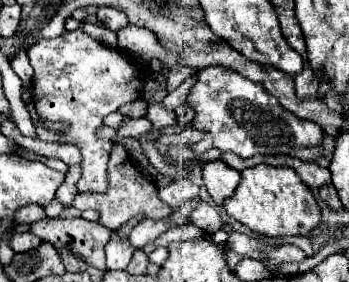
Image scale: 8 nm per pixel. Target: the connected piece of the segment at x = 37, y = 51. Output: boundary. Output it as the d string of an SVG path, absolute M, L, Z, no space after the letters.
M81 30L63 32L57 38L41 40L41 42L37 42L35 46L31 46L27 50L27 56L29 56L31 66L35 70L35 74L33 74L33 102L35 102L37 114L43 120L51 122L51 124L55 124L55 122L67 124L67 130L55 132L59 136L57 142L61 142L61 144L75 144L81 150L81 156L83 156L83 162L81 162L83 176L77 182L77 190L79 192L99 192L99 194L107 192L107 188L109 188L109 182L107 182L107 162L109 162L109 154L111 154L113 142L99 138L97 130L103 126L103 118L107 114L117 112L119 106L129 104L129 102L137 100L143 94L143 82L141 82L141 68L139 68L139 64L137 62L131 64L131 60L127 58L125 52L121 52L117 48L103 46L101 42L93 40L91 36L87 36Z

